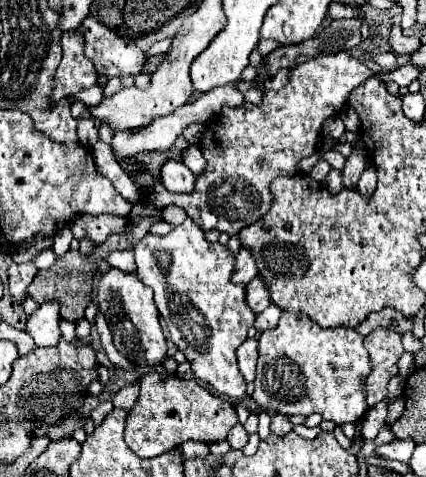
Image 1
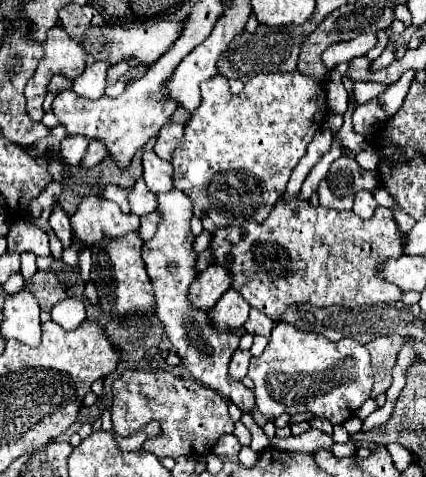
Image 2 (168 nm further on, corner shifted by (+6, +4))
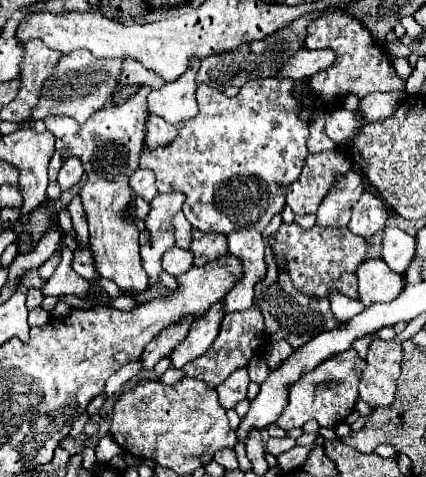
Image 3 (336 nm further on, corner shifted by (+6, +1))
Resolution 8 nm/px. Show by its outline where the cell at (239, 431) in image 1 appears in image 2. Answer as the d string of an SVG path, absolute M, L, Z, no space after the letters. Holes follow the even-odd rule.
M225 434L225 438L219 438L217 446L213 446L213 452L217 456L229 456L229 458L237 456L239 450L241 450L241 444L235 434Z

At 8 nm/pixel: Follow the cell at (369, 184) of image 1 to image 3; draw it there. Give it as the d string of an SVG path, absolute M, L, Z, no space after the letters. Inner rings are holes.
M365 191L361 195L361 199L353 205L353 215L351 215L351 221L349 221L349 229L355 233L355 235L361 235L365 239L373 237L377 231L385 229L385 223L387 223L387 209L385 209L385 203Z

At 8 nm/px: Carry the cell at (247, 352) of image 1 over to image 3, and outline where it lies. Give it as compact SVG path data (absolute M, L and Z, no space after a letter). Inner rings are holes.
M247 367L235 369L235 371L217 387L219 403L221 403L225 409L233 409L239 401L245 399L245 395L247 395L247 385L249 385Z

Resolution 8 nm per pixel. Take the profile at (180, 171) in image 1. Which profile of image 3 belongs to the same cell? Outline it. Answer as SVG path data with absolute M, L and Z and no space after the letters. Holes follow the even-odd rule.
M141 167L135 169L131 175L131 189L135 191L135 195L143 197L145 201L151 201L157 195L153 173L149 173L149 169L141 169Z

